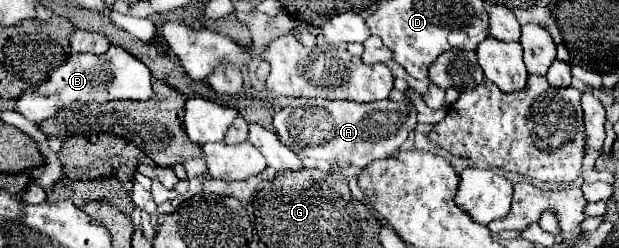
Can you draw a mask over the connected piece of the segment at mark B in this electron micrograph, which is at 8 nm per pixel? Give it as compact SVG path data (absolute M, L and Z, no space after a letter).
M109 46L99 58L95 54L71 54L59 68L51 72L45 84L23 92L17 100L17 112L31 122L41 122L59 108L69 108L73 102L107 102L107 100L147 100L151 98L151 72L135 56L119 46Z

